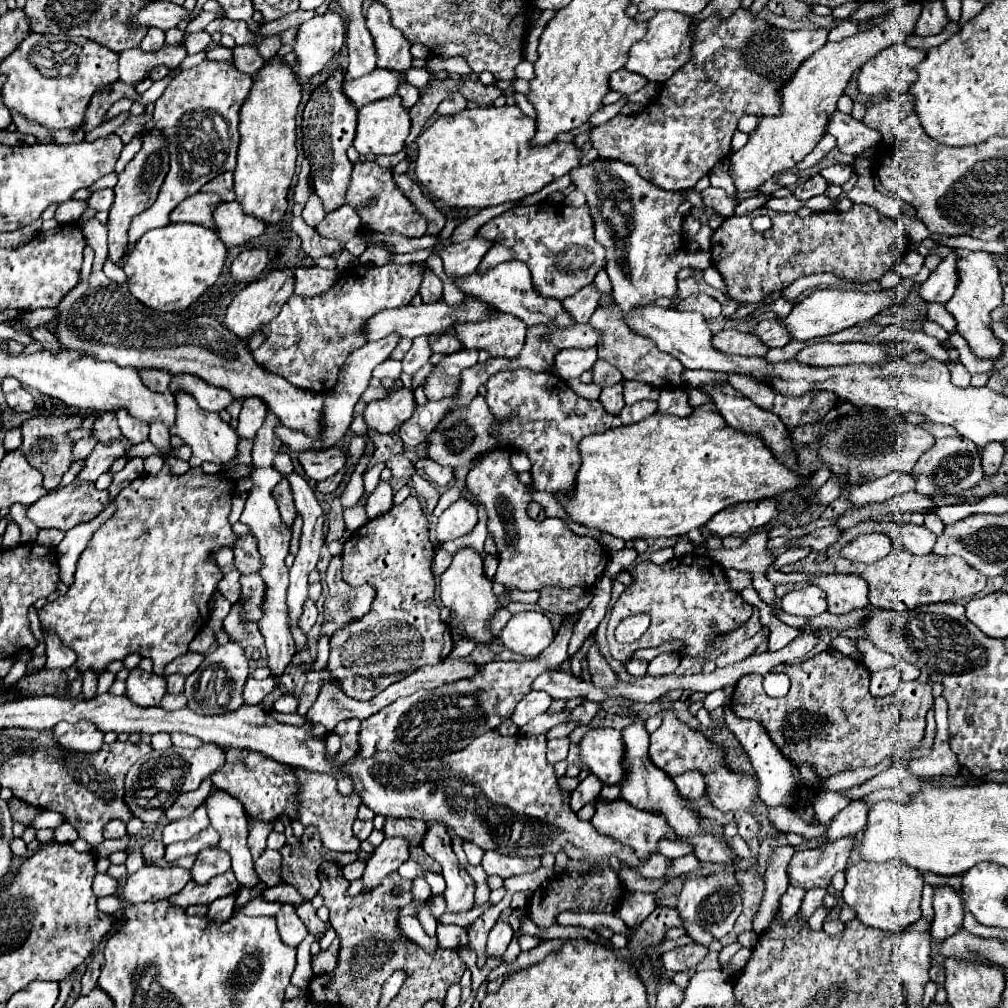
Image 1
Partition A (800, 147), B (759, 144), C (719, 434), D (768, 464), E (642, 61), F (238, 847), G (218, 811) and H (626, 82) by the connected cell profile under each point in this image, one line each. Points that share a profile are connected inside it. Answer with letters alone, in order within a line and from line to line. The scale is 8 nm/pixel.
A B
C D
E
F G
H

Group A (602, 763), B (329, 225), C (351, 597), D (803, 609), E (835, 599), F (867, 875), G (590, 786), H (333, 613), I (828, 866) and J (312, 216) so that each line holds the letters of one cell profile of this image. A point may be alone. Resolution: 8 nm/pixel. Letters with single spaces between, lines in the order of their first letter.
A
B
C H
D
E
F
G
I
J

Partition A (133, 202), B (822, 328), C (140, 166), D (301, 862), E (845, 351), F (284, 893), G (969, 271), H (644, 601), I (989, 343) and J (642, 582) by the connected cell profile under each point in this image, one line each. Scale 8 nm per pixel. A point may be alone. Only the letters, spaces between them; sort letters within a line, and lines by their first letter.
A C
B
D
E
F
G I
H J

